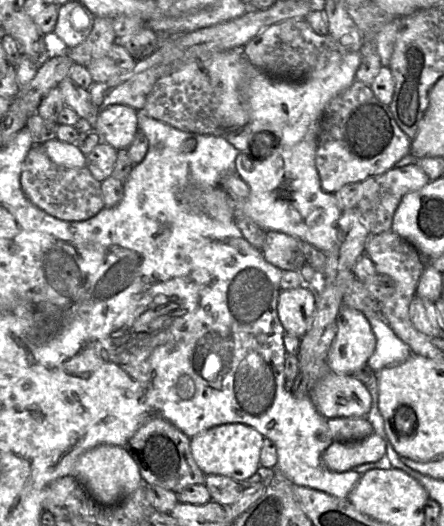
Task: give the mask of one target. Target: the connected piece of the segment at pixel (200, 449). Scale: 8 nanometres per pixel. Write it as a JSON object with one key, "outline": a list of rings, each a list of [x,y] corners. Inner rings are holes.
{"outline":[[[222,424],[190,438],[190,450],[195,463],[205,475],[221,475],[237,482],[245,482],[260,467],[260,452],[263,442],[264,437],[246,424]]]}

